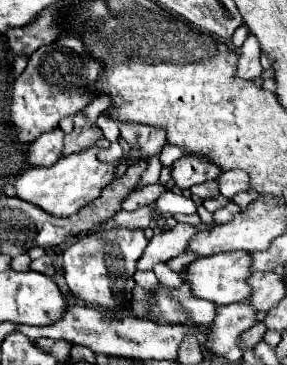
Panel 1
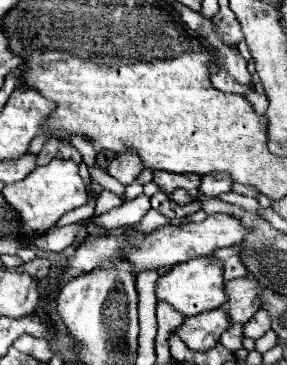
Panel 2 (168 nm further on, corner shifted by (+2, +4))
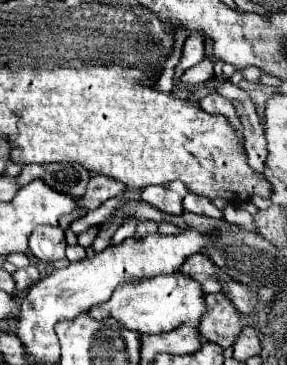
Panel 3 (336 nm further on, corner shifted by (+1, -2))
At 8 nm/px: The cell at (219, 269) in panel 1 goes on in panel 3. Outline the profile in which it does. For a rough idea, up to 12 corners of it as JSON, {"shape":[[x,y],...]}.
{"shape":[[176,274],[120,286],[94,306],[140,334],[192,326],[204,292]]}

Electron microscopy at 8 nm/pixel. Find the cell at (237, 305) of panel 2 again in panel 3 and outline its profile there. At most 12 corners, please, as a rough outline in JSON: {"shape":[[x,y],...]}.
{"shape":[[222,292],[206,294],[198,332],[230,348],[242,332],[240,312]]}

